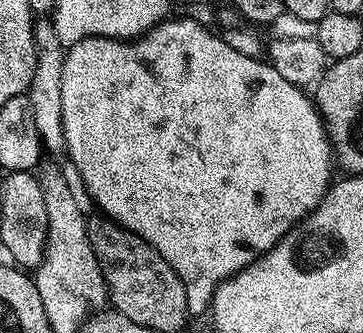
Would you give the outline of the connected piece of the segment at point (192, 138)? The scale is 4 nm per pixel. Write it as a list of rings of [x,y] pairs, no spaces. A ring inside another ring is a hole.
[[[167,17],[152,27],[146,34],[129,41],[109,39],[107,36],[88,36],[66,51],[64,77],[61,82],[61,104],[63,105],[63,131],[66,141],[65,152],[70,155],[90,199],[101,214],[107,215],[124,229],[144,237],[168,265],[180,277],[186,290],[186,310],[191,316],[202,315],[211,310],[214,290],[237,271],[258,260],[268,249],[272,249],[290,230],[298,226],[332,186],[330,174],[336,171],[336,156],[326,136],[322,115],[314,100],[303,88],[284,81],[280,73],[268,61],[244,56],[227,45],[221,34],[209,31],[194,19]]]

